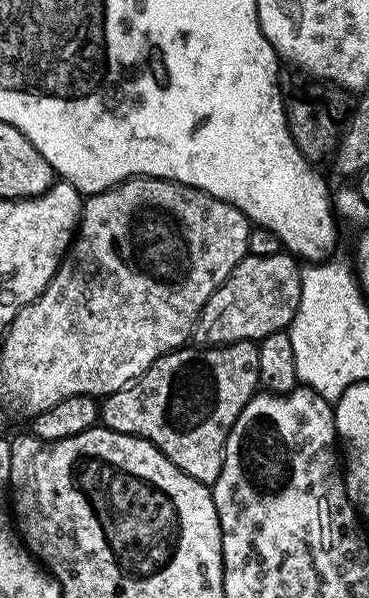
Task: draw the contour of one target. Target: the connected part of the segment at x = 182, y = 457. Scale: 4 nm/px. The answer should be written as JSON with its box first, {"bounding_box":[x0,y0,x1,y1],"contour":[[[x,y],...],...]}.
{"bounding_box":[100,342,259,487],"contour":[[[233,342],[227,346],[190,349],[179,348],[160,356],[123,390],[105,395],[100,402],[100,422],[107,430],[135,434],[145,442],[152,443],[165,458],[176,464],[176,468],[192,476],[192,480],[213,487],[222,471],[222,452],[226,448],[226,438],[242,409],[259,389],[258,347],[252,342]]]}

